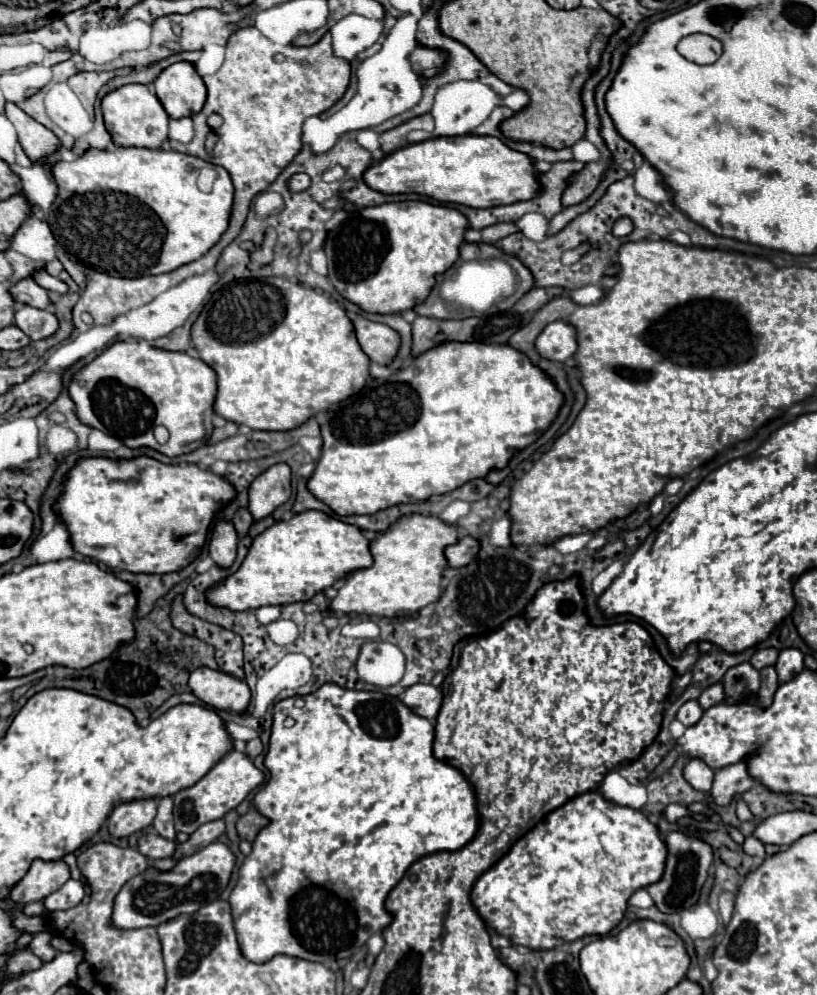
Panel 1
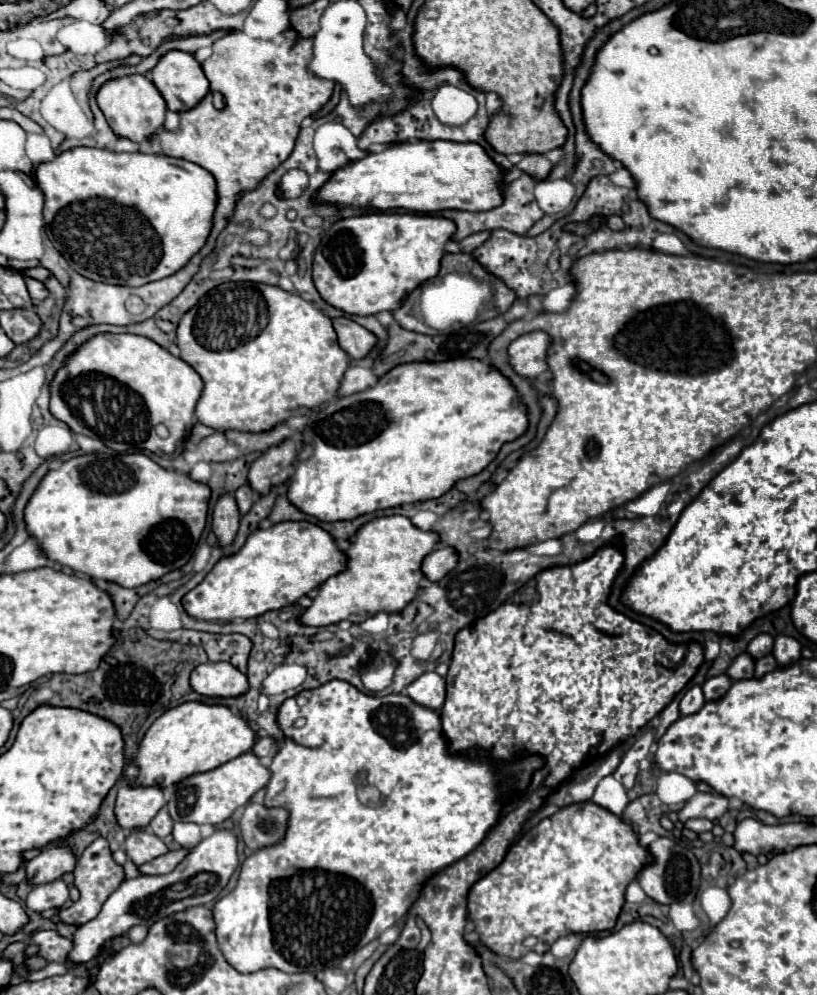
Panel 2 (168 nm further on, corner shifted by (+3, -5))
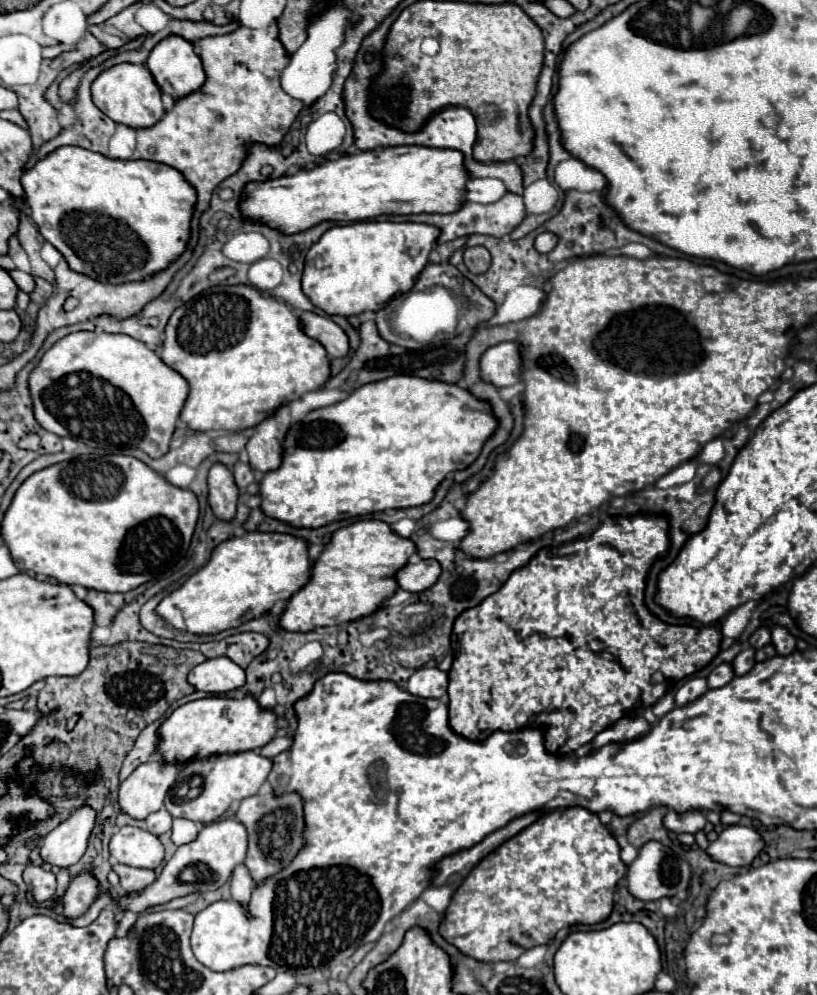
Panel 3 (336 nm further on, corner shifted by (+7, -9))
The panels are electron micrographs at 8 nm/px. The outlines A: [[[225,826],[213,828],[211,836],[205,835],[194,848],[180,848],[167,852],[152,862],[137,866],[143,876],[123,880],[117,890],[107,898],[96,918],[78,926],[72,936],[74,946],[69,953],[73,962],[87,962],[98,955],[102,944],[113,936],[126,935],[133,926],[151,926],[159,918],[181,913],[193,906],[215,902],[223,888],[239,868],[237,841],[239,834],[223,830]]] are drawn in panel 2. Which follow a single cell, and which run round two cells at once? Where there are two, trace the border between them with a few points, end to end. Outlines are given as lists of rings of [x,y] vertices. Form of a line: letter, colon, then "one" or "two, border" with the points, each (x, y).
A: two, border (189, 849), (171, 871), (163, 874), (143, 875)

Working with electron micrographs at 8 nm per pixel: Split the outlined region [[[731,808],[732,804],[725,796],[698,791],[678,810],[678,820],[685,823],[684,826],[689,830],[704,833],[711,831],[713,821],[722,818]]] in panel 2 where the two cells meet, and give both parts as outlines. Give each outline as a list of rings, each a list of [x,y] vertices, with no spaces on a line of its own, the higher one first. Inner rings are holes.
[[[697,792],[690,800],[684,802],[678,810],[678,815],[683,823],[691,819],[707,819],[716,821],[732,808],[732,804],[725,796],[718,793]]]
[[[691,819],[685,823],[685,827],[696,833],[708,832],[712,830],[714,823],[707,819]]]

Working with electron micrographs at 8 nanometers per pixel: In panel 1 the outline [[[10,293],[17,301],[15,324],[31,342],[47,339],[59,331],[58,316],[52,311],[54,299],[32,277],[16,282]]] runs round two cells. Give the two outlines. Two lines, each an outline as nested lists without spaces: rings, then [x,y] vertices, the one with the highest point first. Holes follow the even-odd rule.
[[[32,277],[16,282],[16,285],[10,288],[10,293],[17,304],[30,305],[38,309],[52,309],[54,299],[50,299],[51,293],[40,287]]]
[[[17,304],[15,324],[28,335],[31,342],[47,339],[59,331],[58,316],[52,309],[38,309],[25,304]]]

